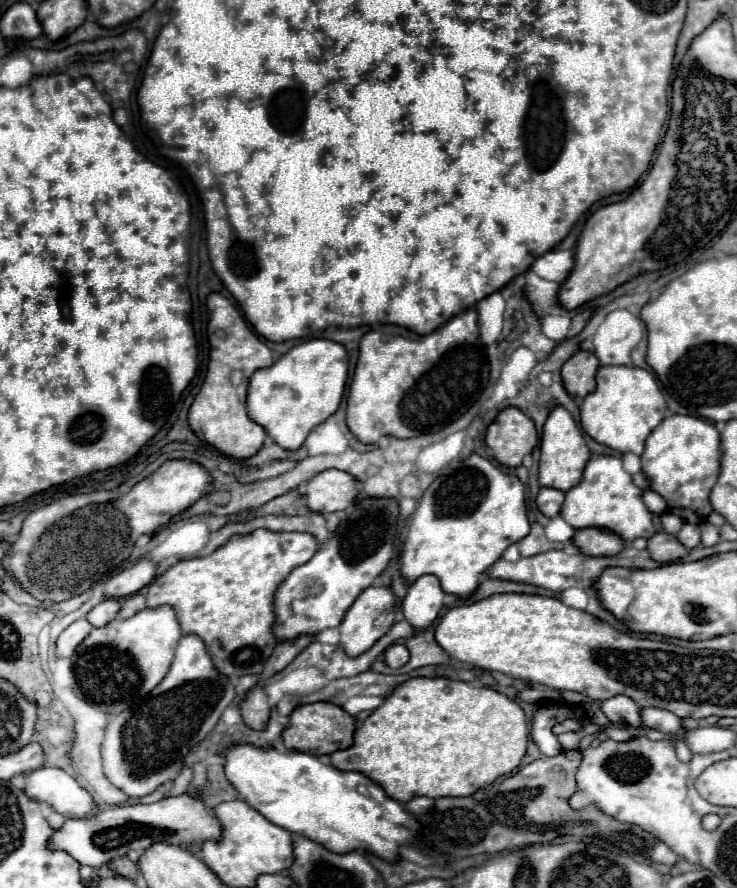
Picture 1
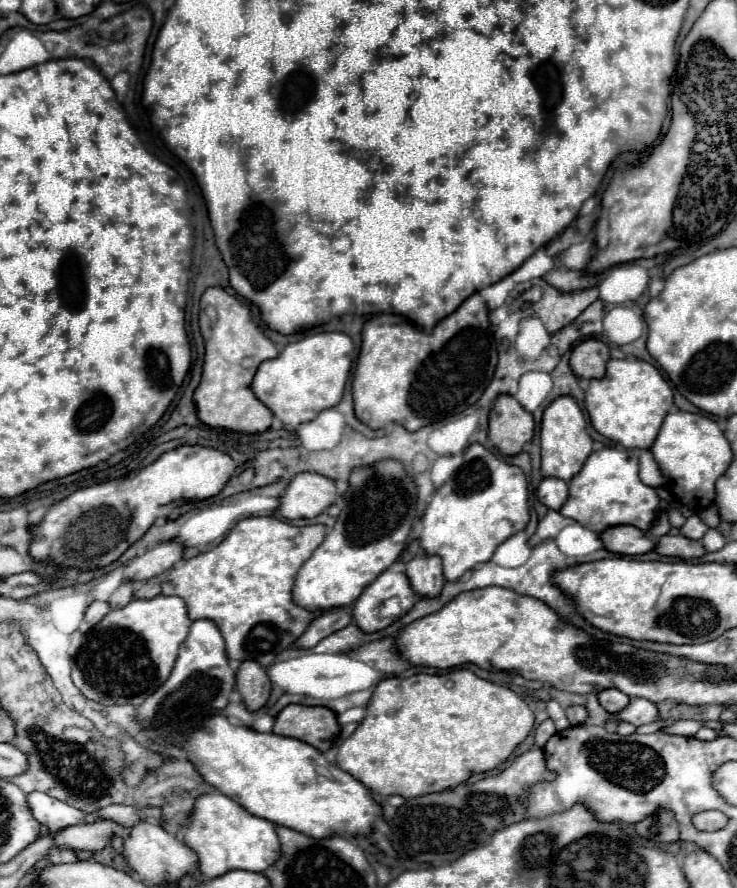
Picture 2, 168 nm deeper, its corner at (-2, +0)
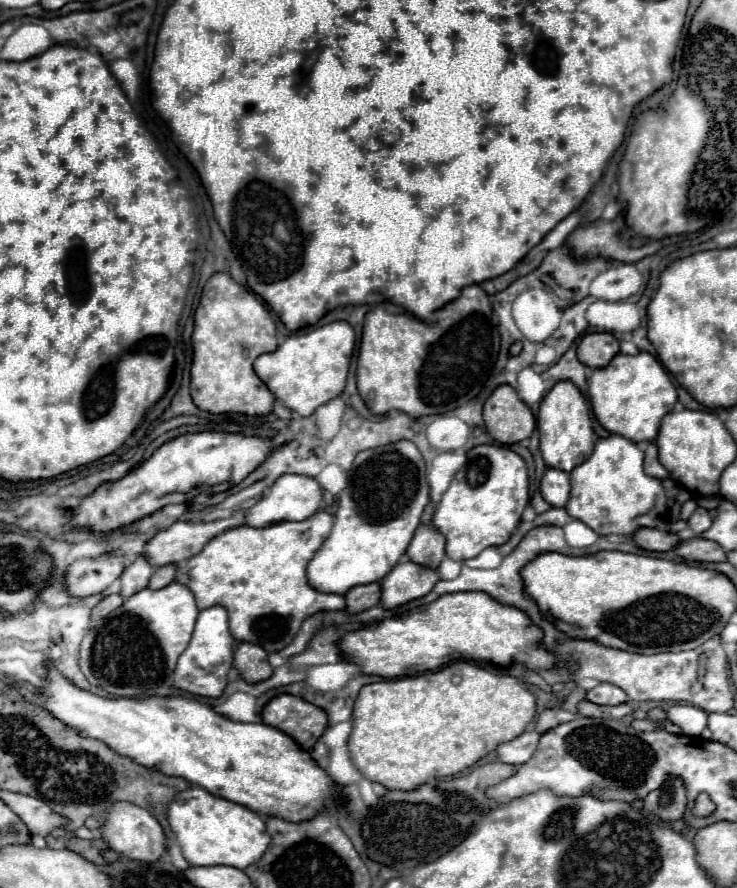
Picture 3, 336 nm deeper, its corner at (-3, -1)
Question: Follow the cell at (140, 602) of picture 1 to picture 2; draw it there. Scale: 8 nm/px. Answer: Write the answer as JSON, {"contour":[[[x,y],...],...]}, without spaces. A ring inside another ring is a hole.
{"contour":[[[147,581],[147,583],[143,583],[143,585],[139,585],[137,587],[137,591],[135,591],[135,599],[151,599],[151,597],[157,597],[161,593],[161,589],[159,589],[159,583],[157,581]]]}

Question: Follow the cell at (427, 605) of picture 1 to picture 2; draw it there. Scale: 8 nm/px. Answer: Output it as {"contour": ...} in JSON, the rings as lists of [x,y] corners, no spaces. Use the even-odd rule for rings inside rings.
{"contour":[[[421,555],[421,557],[411,559],[405,565],[405,575],[409,577],[411,587],[419,597],[427,597],[427,599],[439,597],[445,585],[439,557]]]}

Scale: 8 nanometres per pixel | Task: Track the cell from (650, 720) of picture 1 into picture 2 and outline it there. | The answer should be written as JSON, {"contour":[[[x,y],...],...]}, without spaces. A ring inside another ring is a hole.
{"contour":[[[631,699],[629,707],[623,709],[623,713],[617,713],[617,717],[633,725],[645,725],[645,723],[659,721],[659,709],[655,703],[647,699]]]}

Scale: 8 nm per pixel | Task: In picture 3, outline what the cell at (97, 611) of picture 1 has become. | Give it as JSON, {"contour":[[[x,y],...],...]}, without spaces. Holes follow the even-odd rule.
{"contour":[[[138,554],[136,560],[130,566],[126,566],[122,572],[120,594],[124,594],[124,598],[128,598],[128,594],[136,594],[136,590],[142,590],[144,586],[148,586],[152,572],[154,572],[154,566],[148,562],[148,558],[144,554]]]}

